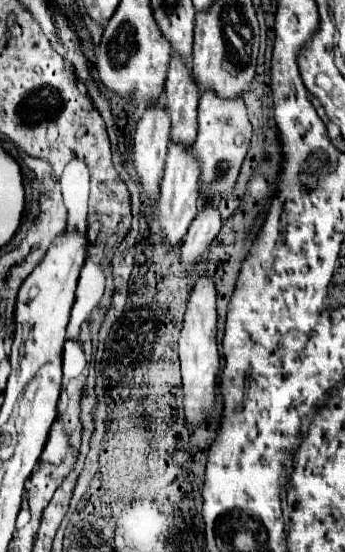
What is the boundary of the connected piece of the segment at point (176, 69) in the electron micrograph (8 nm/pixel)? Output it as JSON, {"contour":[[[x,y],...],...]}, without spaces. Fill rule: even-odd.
{"contour":[[[172,54],[166,78],[166,110],[172,118],[170,136],[174,142],[180,142],[184,146],[194,144],[198,132],[198,100],[200,90],[194,82],[194,76],[190,74],[190,66],[186,66],[178,54]]]}

